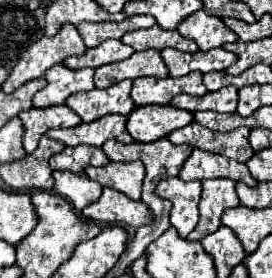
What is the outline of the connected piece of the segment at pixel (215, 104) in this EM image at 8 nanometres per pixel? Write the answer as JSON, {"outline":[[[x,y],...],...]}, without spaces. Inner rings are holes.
{"outline":[[[225,86],[217,92],[207,92],[205,96],[179,94],[171,100],[171,106],[187,110],[187,112],[199,112],[199,110],[235,112],[235,108],[237,108],[237,88],[235,86]]]}

